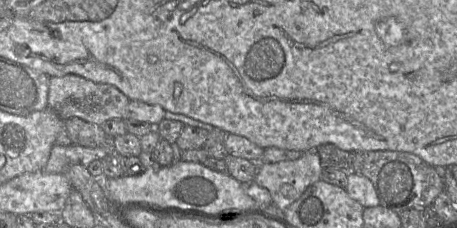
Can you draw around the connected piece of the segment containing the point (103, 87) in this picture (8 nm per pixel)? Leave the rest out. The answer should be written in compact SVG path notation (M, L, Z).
M74 74L49 78L48 108L55 111L63 120L78 117L102 125L111 119L123 119L129 102L130 99L111 84L96 83Z

